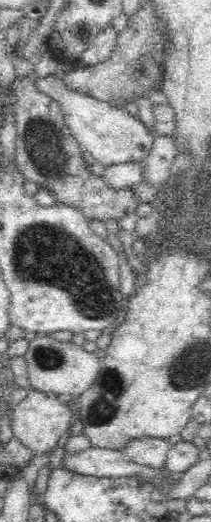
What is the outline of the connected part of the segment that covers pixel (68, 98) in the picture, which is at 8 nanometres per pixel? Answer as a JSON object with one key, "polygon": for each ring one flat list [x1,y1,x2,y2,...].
{"polygon":[[37,72,32,74,35,76,35,86,58,102,65,117,67,134,76,138,78,145,84,147,94,157,94,161,106,167,119,163,142,162,150,155,155,140,153,132,138,117,130,115,128,110,72,91,55,75,40,78]]}

